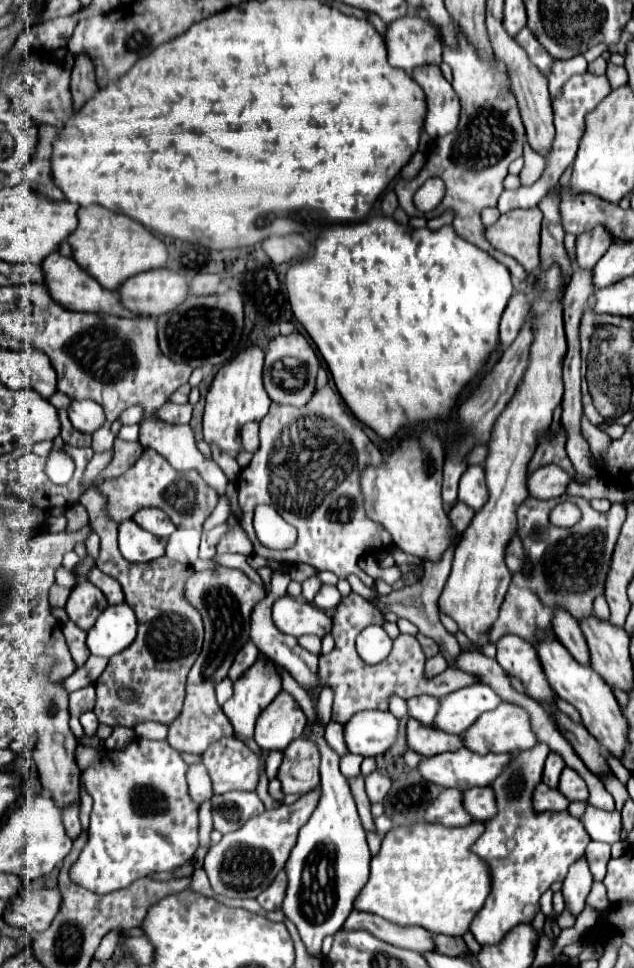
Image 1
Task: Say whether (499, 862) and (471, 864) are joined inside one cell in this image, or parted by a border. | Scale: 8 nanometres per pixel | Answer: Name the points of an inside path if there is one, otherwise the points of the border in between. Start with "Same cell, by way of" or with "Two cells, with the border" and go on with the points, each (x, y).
Two cells, with the border (474, 919), (484, 906), (492, 888), (491, 871), (488, 862), (482, 859), (482, 857), (478, 857), (471, 850), (472, 845), (485, 831), (484, 823)

